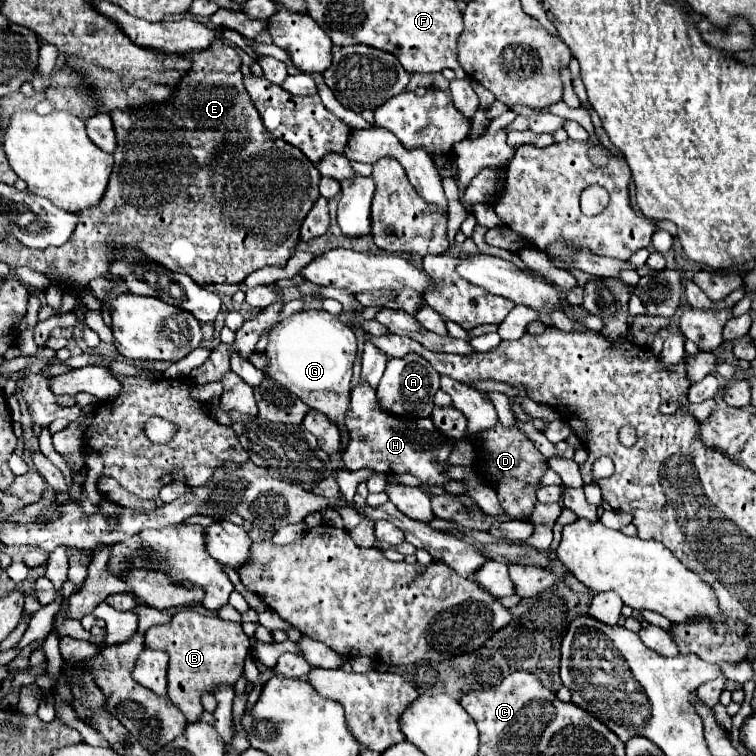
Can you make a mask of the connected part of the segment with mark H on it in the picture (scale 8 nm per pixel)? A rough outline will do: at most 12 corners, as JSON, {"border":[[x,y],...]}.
{"border":[[358,383],[346,413],[350,471],[410,473],[444,487],[452,443]]}

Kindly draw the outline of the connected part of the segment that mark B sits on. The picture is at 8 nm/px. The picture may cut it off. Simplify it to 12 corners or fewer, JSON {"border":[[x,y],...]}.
{"border":[[178,611],[150,627],[168,699],[190,723],[200,695],[244,673],[242,625]]}

